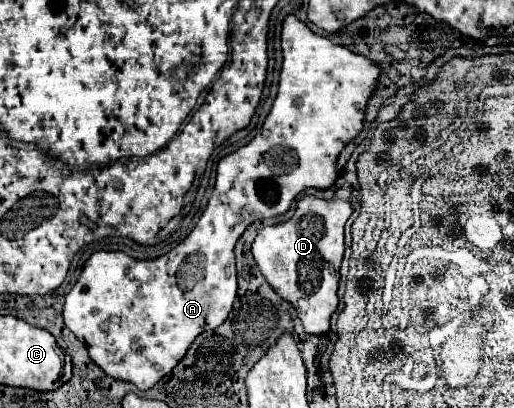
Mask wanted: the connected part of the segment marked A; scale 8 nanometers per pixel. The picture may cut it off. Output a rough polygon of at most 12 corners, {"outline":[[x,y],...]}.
{"outline":[[284,20],[280,88],[188,238],[94,252],[64,324],[150,390],[228,318],[234,246],[334,184],[382,70]]}

